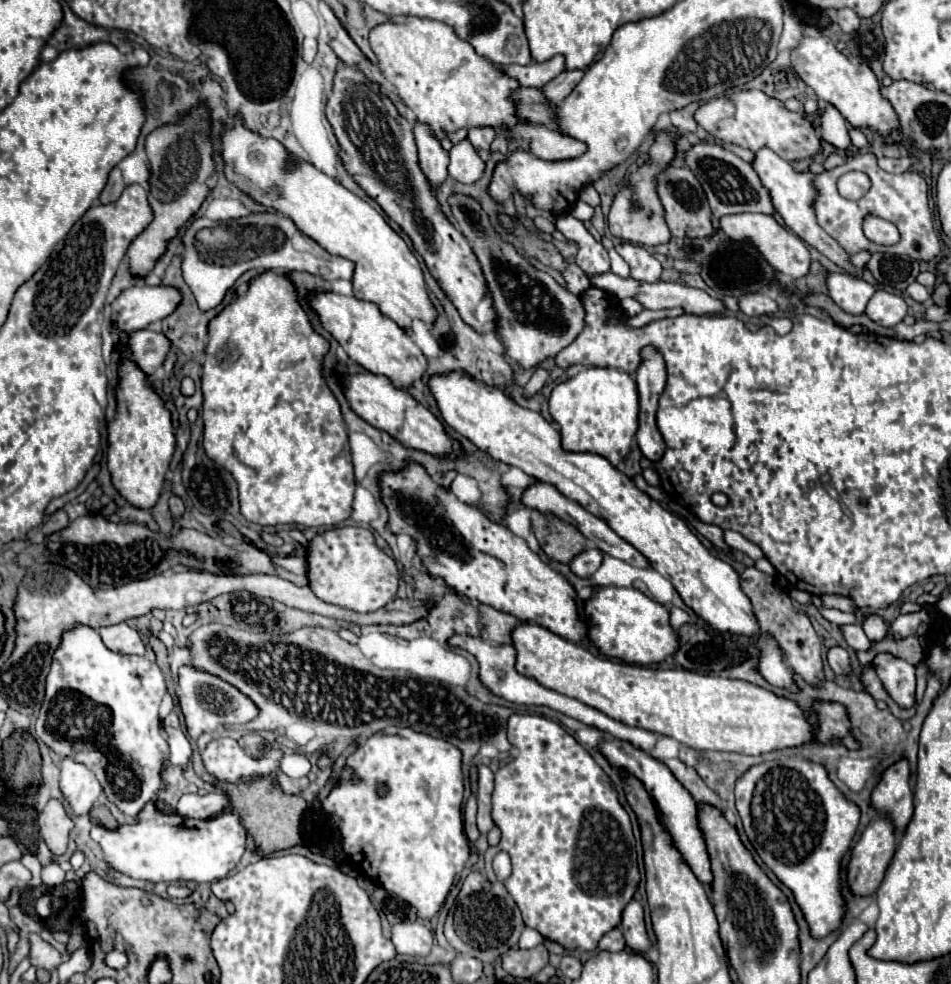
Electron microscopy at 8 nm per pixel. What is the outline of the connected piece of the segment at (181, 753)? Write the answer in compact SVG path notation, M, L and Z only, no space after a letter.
M163 728L163 736L171 748L171 764L187 770L191 762L191 744L181 728Z

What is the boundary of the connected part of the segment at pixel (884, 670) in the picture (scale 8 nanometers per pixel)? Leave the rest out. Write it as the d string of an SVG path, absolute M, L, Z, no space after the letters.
M879 654L875 658L875 672L881 678L889 696L901 706L915 706L915 666L895 658L891 654Z

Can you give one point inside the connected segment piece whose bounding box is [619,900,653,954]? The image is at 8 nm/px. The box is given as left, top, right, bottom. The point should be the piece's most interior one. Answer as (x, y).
(633, 926)

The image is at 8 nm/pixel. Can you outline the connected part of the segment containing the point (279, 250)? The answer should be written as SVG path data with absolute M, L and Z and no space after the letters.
M249 214L237 220L221 222L215 226L207 226L201 218L193 220L191 226L185 230L183 238L183 278L189 284L199 308L211 310L219 306L225 294L233 288L235 280L253 268L265 270L305 270L311 274L319 274L325 280L351 280L353 276L353 262L333 256L323 250L315 240L303 236L291 218L283 214Z

